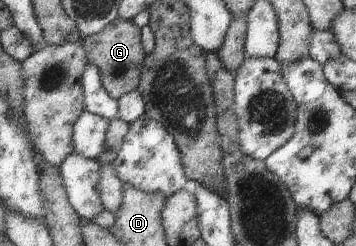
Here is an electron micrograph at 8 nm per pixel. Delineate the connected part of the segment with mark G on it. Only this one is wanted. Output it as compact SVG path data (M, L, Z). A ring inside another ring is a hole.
M116 17L102 32L83 38L80 42L88 63L94 63L101 72L101 83L106 92L118 100L123 94L139 87L140 68L145 59L141 43L141 28L131 20Z

